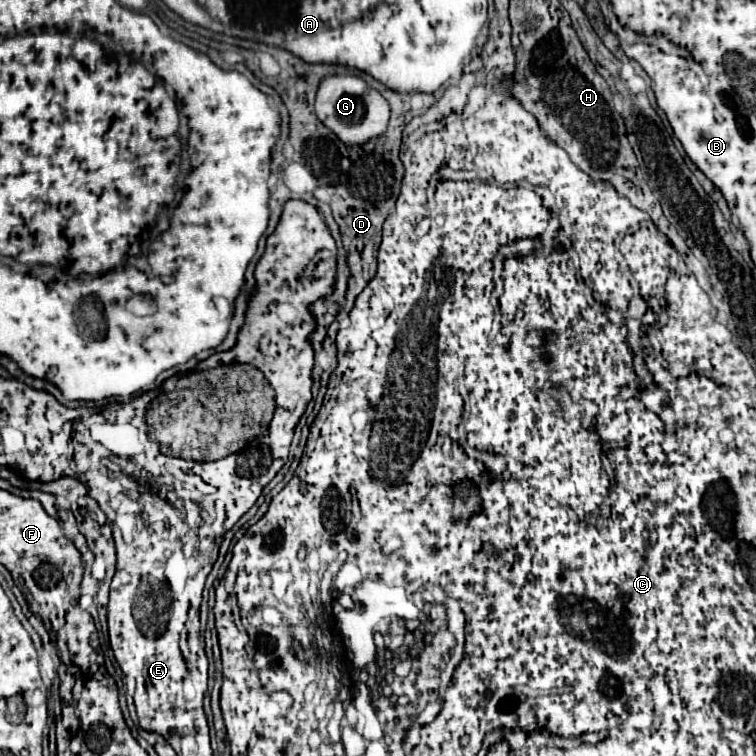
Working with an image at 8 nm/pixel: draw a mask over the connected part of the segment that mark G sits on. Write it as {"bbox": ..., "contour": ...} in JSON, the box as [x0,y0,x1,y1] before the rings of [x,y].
{"bbox":[316,75,390,147],"contour":[[[330,75],[322,79],[316,93],[316,117],[336,133],[336,137],[348,147],[358,147],[386,131],[390,107],[388,101],[360,77],[354,75]]]}

